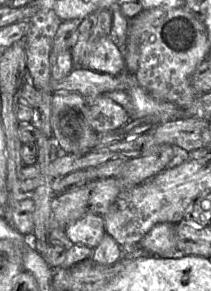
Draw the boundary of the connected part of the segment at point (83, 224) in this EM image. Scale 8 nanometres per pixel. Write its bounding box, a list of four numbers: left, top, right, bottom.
[64,214,106,250]

